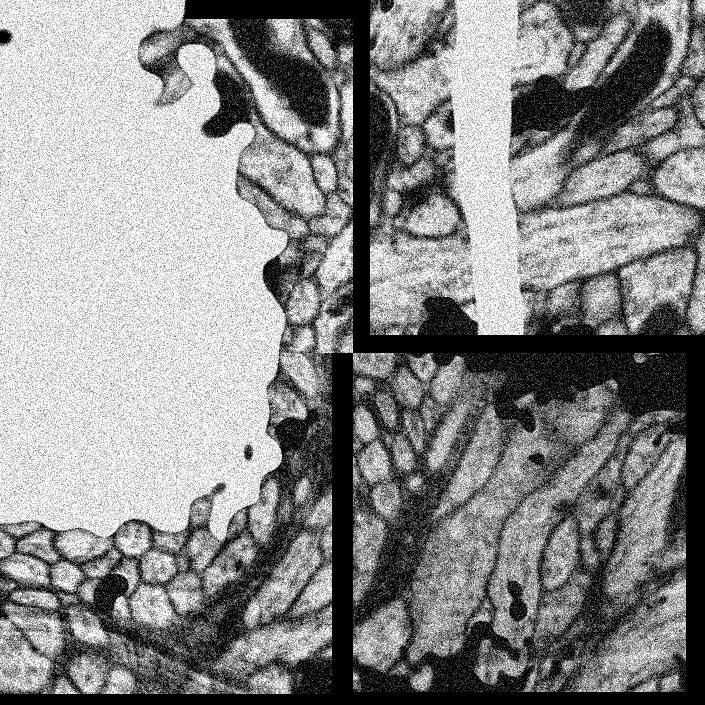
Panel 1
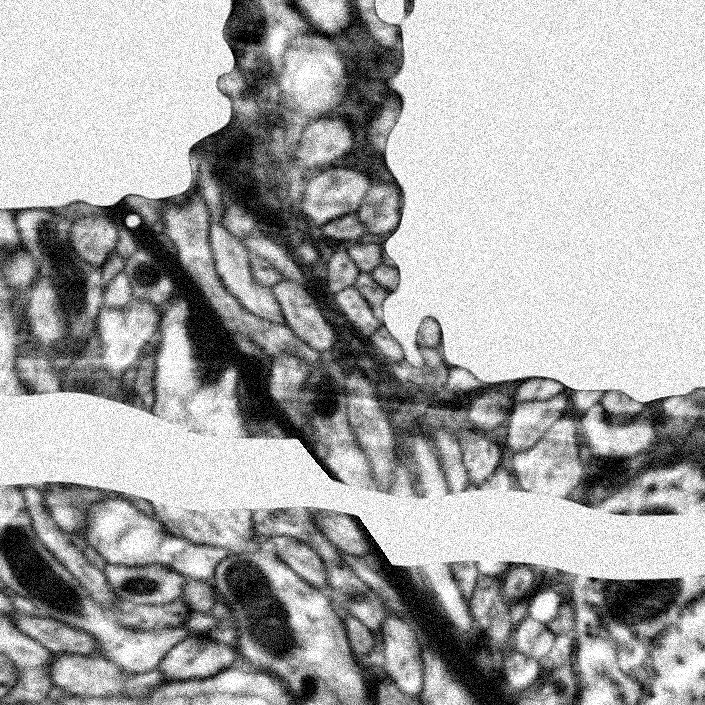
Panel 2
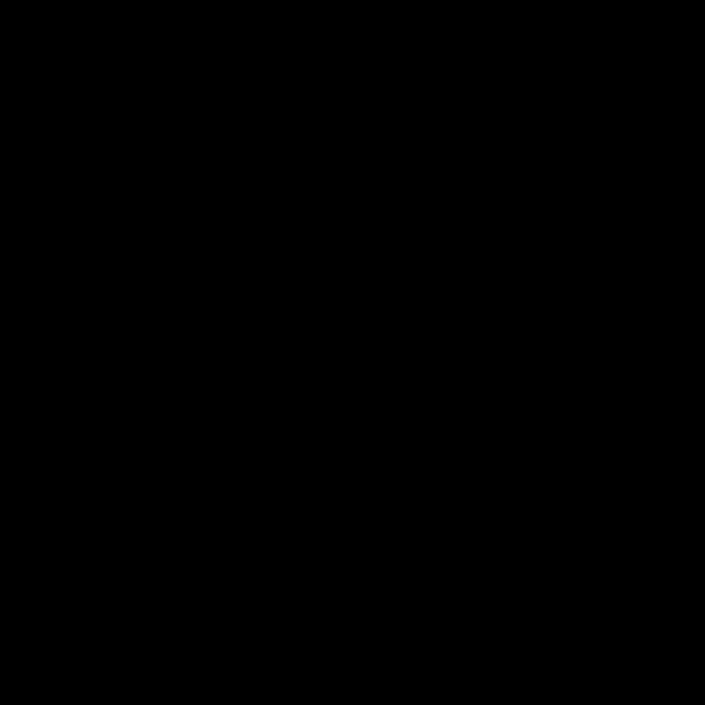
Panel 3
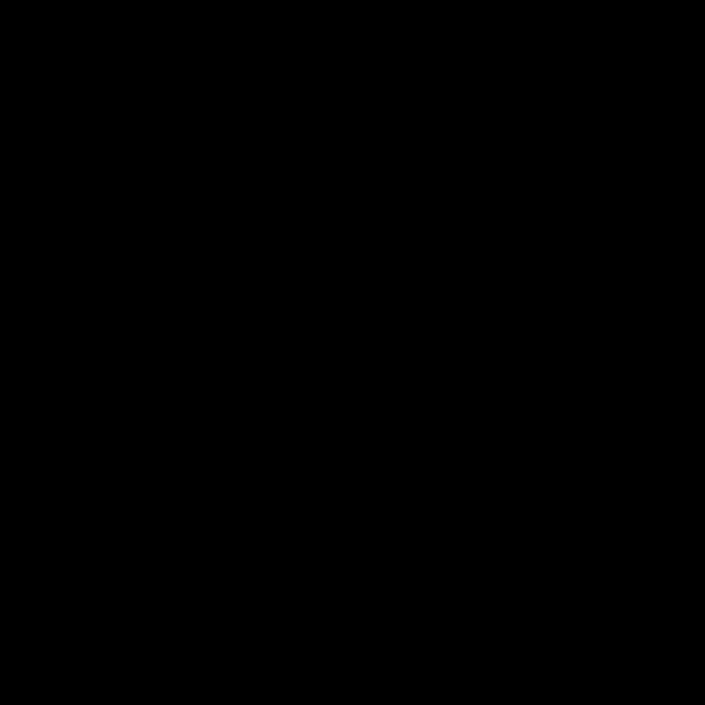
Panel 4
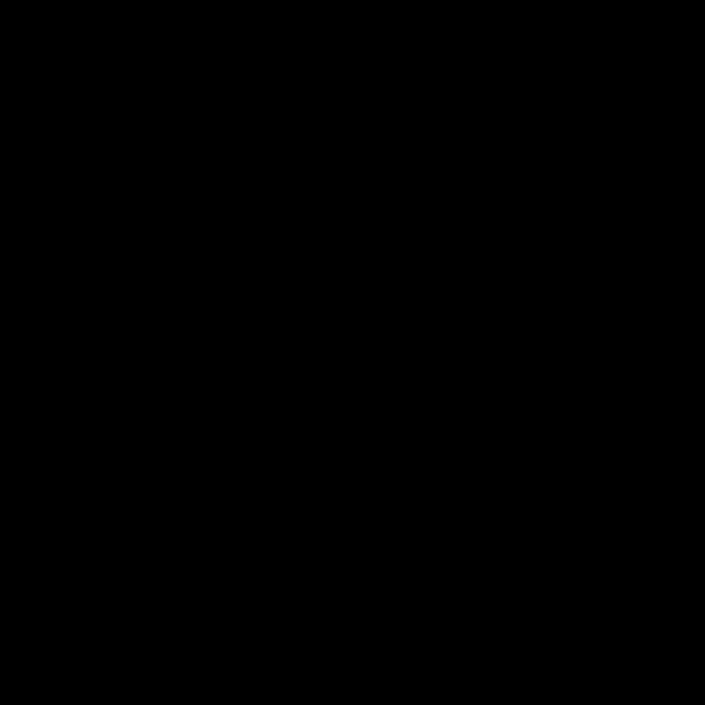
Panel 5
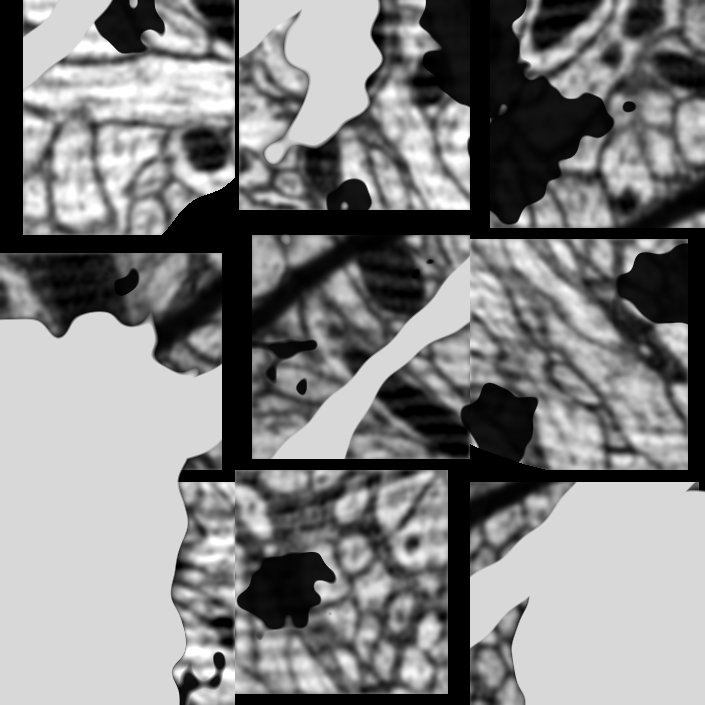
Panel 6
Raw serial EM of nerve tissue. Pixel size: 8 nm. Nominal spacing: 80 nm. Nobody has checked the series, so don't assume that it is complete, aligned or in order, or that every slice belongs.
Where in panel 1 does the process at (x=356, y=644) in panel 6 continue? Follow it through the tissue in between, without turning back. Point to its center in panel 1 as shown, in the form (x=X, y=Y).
(x=412, y=424)

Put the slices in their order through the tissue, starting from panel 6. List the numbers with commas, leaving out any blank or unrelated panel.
6, 1, 2

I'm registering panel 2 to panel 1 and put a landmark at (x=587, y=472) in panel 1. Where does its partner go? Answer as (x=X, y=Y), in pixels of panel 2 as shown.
(x=370, y=581)

